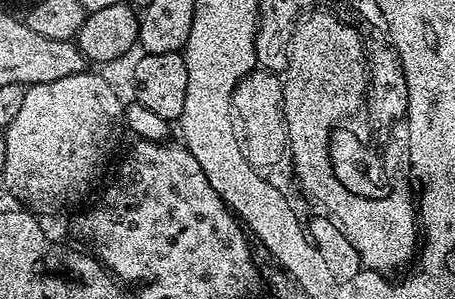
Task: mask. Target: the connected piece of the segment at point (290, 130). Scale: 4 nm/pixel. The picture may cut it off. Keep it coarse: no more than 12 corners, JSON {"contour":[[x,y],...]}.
{"contour":[[299,22],[282,79],[288,159],[367,271],[415,262],[410,183],[379,203],[327,164],[360,102],[358,39]]}

